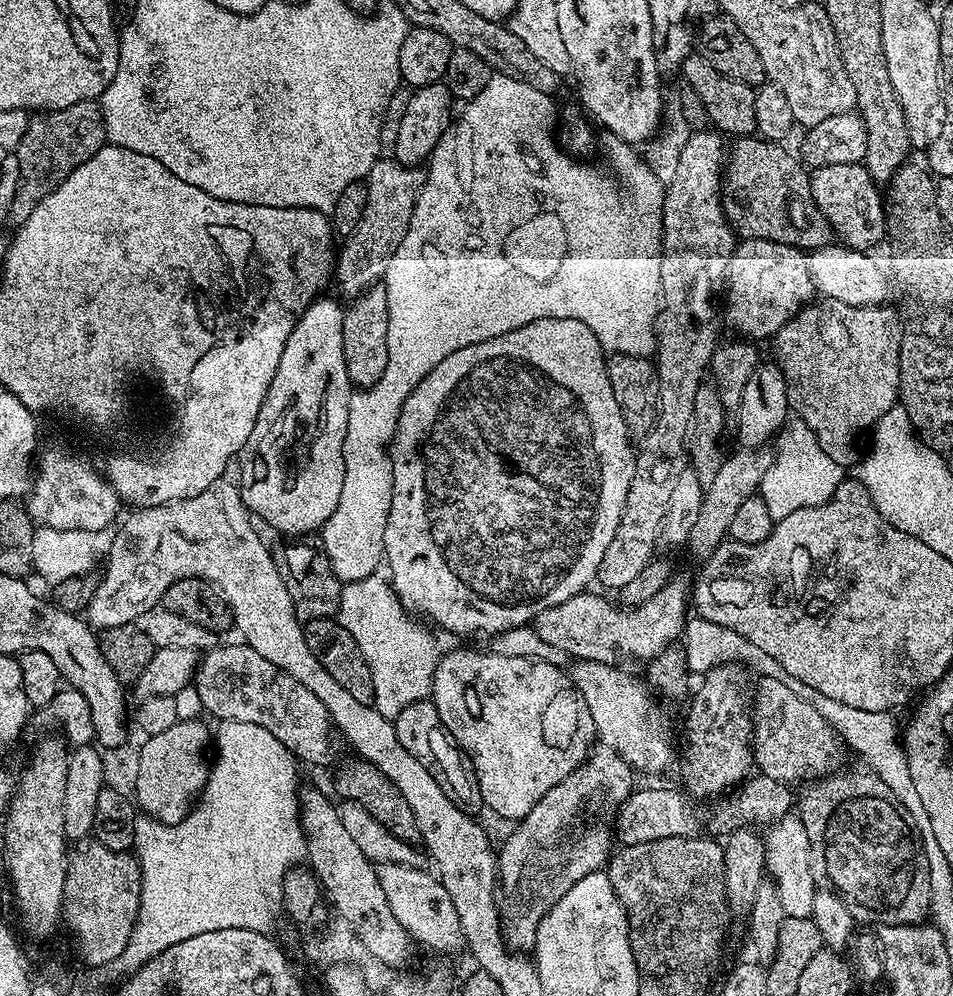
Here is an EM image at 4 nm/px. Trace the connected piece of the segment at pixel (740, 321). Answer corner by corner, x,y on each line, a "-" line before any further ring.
741,239
730,258
726,297
728,309
723,309
725,325
740,328
739,335
749,342
771,341
782,326
813,303
816,286
812,281
810,260
801,249
782,242

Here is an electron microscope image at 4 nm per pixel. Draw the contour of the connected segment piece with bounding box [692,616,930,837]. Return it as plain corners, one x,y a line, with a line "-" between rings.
697,616
692,620
696,624
696,640
692,640
692,644
708,644
708,652
704,652
704,656
708,656
710,669
723,663
739,663
759,677
775,678
778,682
785,683
798,698
804,699
822,718
827,720
827,724
835,729
837,735
851,751
853,749
866,760
864,762
869,769
878,774
878,778
882,778
882,782
890,787
894,796
905,806
906,812
914,819
919,836
924,834
924,824
930,824
930,818
927,817
926,806
922,806
918,790
914,790
914,780
910,778
909,760
906,758
900,737
900,726
897,726
893,713
859,710
857,707
847,706
844,702
835,701
834,698
827,697
822,690
817,690
814,686
809,686
792,674
788,674
786,668
767,654
766,650
759,649
749,639
743,639
740,634
735,634
734,630
728,630
726,627
718,626
717,623

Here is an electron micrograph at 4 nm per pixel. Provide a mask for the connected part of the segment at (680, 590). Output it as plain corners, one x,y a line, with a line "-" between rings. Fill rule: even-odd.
677,571
662,588
642,604
623,608
604,597
585,590
558,606
548,607
536,615
532,627
547,645
554,646
562,654
572,655
577,661
592,661
616,666
626,660
649,662
653,657
669,649
683,635
690,610
691,573

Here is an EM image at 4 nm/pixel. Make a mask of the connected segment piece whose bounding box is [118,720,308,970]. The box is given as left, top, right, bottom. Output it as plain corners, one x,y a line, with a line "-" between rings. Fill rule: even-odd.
225,720
217,723
214,728
214,759
210,764
208,780
192,811
179,820
177,824
161,824
153,822
148,818
137,819
134,826
136,843
134,845
135,855
140,862
140,910
136,919
136,926
130,936
130,942
126,950
120,955
119,967
135,970
141,968
146,962
150,962
162,950
174,946
178,942
186,942
186,938
194,938
194,934
210,934
210,930
230,930
241,928
242,930
254,930
255,932
271,933
276,924
276,915
281,915
283,898
283,880
289,871
305,863
308,855
308,843
304,837
304,831
300,825
300,792
296,788
296,767
298,761
270,730
262,730
262,726
254,726
254,722
234,722

